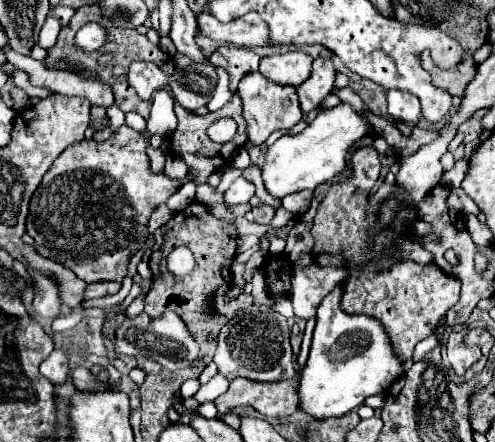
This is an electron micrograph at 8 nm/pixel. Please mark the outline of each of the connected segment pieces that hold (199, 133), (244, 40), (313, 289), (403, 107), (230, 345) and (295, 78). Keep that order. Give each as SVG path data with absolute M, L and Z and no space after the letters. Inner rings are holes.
M235 95L223 109L219 109L217 113L207 113L207 115L193 115L191 111L185 111L181 105L175 105L175 115L177 115L178 125L177 129L171 133L171 149L175 155L179 155L181 159L185 159L185 163L189 165L189 173L193 175L193 179L197 183L205 183L207 177L217 169L217 167L223 167L231 161L233 153L243 147L243 143L247 141L245 139L245 119L241 115L241 99ZM221 117L233 117L237 121L237 133L235 137L231 139L231 143L227 143L225 147L219 145L219 143L213 143L209 137L207 137L207 127L215 121L215 119L221 119Z
M209 13L197 15L197 23L203 35L211 37L219 45L233 43L237 47L267 47L271 45L269 27L259 13L247 13L235 21L221 23Z
M315 261L305 269L293 269L289 301L295 309L295 317L311 319L317 313L321 299L343 279L349 271L343 267L321 267Z
M387 89L387 103L389 103L389 115L393 119L413 123L413 125L419 123L421 105L419 105L419 99L409 91Z
M249 305L245 309L239 309L235 317L227 321L227 325L221 329L213 361L227 379L235 379L237 375L257 381L297 379L297 373L293 369L289 335L291 331L283 315L275 313L267 305Z
M289 51L283 55L267 55L259 61L259 71L273 83L299 87L311 75L313 57L301 51Z

